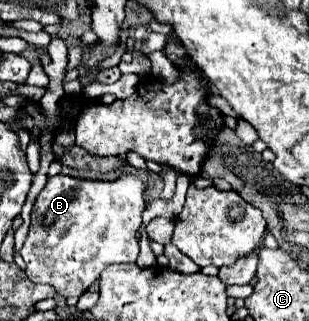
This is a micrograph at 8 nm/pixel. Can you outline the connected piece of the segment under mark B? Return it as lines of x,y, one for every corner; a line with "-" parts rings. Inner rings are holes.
122,172
116,180
84,180
66,174
50,176
42,192
32,206
32,224
26,242
20,250
26,262
26,276
36,284
50,284
56,294
64,298
80,298
100,276
100,272
110,264
136,262
138,240
136,232
142,226
144,202
144,182
138,174

